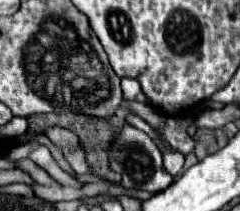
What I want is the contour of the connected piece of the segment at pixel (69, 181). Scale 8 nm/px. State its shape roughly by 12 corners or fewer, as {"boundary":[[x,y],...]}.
{"boundary":[[46,146],[34,150],[32,158],[62,186],[74,186],[70,174],[54,162]]}

